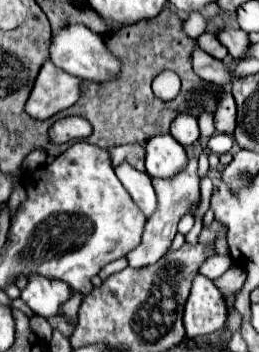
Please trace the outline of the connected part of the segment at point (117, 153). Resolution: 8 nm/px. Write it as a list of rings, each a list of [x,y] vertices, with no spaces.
[[[139,143],[111,147],[109,155],[111,155],[113,167],[119,167],[121,163],[129,163],[137,171],[145,171],[145,149]]]

